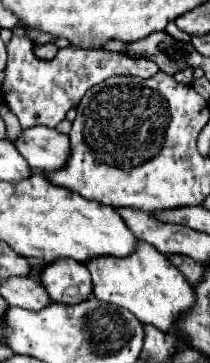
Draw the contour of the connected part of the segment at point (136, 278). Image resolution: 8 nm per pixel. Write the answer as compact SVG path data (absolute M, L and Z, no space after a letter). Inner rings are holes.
M138 242L138 250L128 258L94 258L86 264L94 280L94 294L98 300L130 310L142 324L152 324L164 334L180 336L182 316L194 308L194 290L192 284L184 278L172 262L160 254L154 246Z

